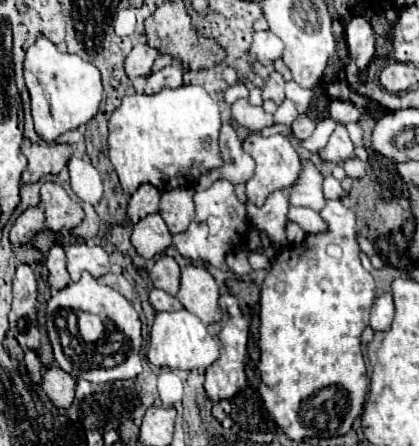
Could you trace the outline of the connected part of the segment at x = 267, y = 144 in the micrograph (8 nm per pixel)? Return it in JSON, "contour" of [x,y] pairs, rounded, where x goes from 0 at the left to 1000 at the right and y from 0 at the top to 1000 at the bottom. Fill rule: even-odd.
{"contour":[[[604,296],[594,300],[585,314],[580,314],[580,336],[599,345],[599,354],[609,359],[609,390],[589,404],[585,422],[589,422],[589,444],[594,453],[623,462],[623,453],[632,453],[637,435],[647,435],[652,426],[666,426],[666,422],[690,422],[709,399],[714,399],[714,386],[718,386],[718,354],[714,345],[704,341],[704,332],[695,327],[695,318],[680,309],[680,305],[623,305],[618,296]]]}

